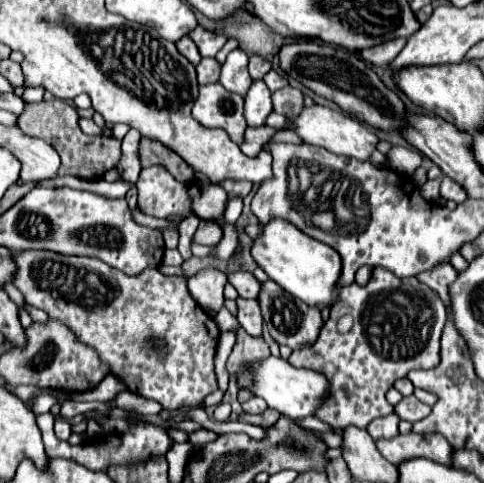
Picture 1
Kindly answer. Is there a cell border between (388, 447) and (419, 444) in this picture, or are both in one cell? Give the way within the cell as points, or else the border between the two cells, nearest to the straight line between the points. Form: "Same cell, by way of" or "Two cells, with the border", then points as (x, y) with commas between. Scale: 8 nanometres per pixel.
Same cell, by way of (406, 453)

